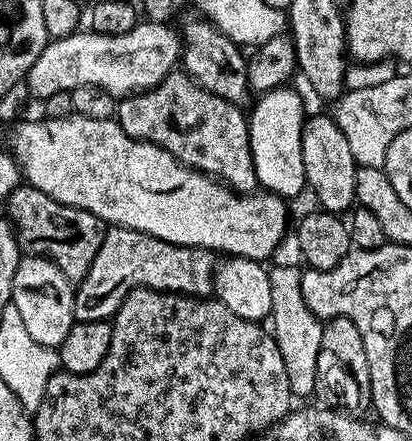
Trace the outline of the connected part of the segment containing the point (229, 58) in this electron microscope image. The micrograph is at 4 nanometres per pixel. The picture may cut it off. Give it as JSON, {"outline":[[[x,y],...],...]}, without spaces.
{"outline":[[[194,16],[181,26],[181,66],[201,88],[221,96],[237,107],[244,105],[249,87],[247,85],[247,58],[236,43],[231,42],[206,18]]]}

